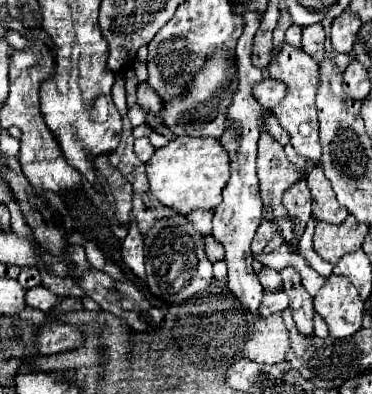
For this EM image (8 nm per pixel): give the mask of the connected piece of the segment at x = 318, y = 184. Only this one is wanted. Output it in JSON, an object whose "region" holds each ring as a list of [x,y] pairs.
{"region":[[[317,165],[307,173],[307,185],[313,197],[313,217],[325,223],[343,223],[347,219],[345,207],[341,207],[333,195],[329,179],[325,179],[323,169]]]}

